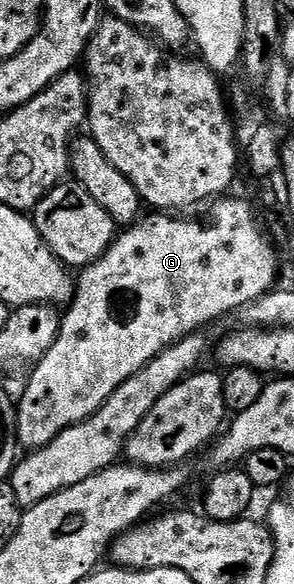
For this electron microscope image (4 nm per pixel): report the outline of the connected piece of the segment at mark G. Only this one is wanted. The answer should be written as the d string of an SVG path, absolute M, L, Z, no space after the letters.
M222 198L213 205L214 217L211 218L210 224L197 224L190 218L175 218L170 214L150 214L145 218L129 225L125 230L117 233L116 239L110 244L108 249L101 258L94 264L89 264L87 268L77 277L76 291L72 303L65 309L62 316L62 325L58 331L56 342L52 342L52 350L44 354L44 358L33 365L30 381L26 384L26 389L22 392L22 400L17 401L18 410L18 443L23 449L33 450L48 446L52 438L56 438L65 428L72 427L82 420L89 418L91 414L97 412L105 400L116 391L132 374L144 370L148 362L157 358L165 348L171 348L177 340L182 340L186 336L193 336L203 331L205 324L210 324L213 320L218 320L221 316L237 313L248 302L260 298L265 292L271 291L278 280L278 252L270 245L270 240L266 237L266 232L262 229L262 224L258 221L258 216L254 213L254 208L246 200L230 200L231 198Z

